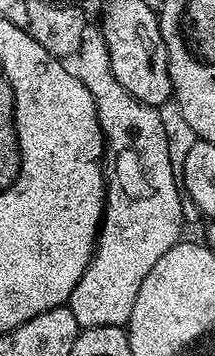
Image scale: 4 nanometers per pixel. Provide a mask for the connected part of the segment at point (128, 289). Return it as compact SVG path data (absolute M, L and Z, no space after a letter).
M88 25L80 41L76 56L76 74L78 79L92 93L96 105L96 117L104 140L104 174L106 176L106 209L102 212L102 226L98 228L98 237L94 240L94 255L84 277L76 281L68 304L72 317L76 317L79 328L122 327L129 324L132 317L132 305L136 305L136 293L152 265L172 249L182 238L182 203L184 195L180 190L180 179L176 174L176 163L170 160L170 139L166 136L166 127L162 124L159 108L141 103L112 73L112 57L108 57L108 45L102 36L102 28Z

